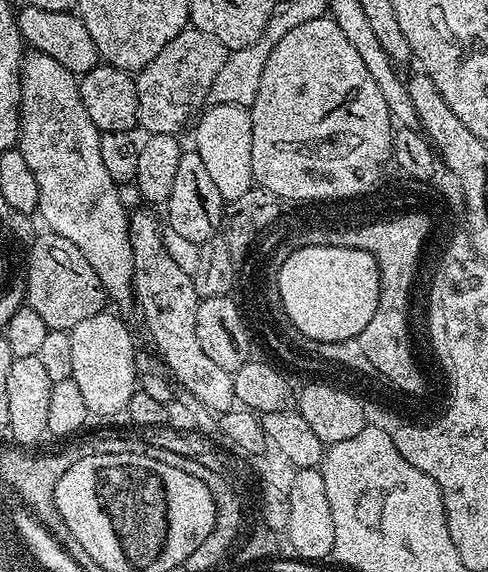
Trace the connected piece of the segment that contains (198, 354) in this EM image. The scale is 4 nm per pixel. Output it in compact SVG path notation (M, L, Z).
M139 210L128 220L130 248L134 252L132 293L135 309L140 309L144 317L144 330L156 345L157 356L164 361L163 369L184 385L183 393L194 396L194 400L198 400L213 415L224 414L237 405L234 380L232 371L218 368L218 364L206 356L202 344L198 344L196 313L202 299L198 292L194 292L192 275L182 272L182 268L178 268L166 252L161 219L159 222L150 211Z

